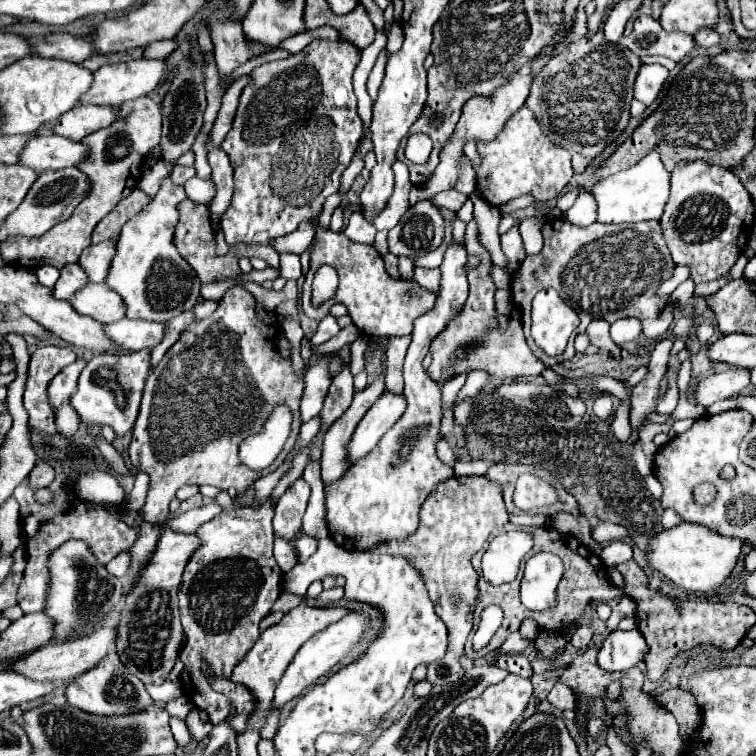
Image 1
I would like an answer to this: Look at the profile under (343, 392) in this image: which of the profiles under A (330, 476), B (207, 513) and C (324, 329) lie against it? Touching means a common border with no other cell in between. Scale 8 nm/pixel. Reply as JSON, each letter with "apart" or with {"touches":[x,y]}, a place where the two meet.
{"A":{"touches":[344,411]},"B":"apart","C":"apart"}

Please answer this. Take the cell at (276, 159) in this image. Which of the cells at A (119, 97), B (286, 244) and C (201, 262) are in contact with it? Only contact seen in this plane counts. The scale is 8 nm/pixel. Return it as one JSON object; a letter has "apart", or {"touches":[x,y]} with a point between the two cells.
{"A":"apart","B":{"touches":[292,231]},"C":{"touches":[251,244]}}

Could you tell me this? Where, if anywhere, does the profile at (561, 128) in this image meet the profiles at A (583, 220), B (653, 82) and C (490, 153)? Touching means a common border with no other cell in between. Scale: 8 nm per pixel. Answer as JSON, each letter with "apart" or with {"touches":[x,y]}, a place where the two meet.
{"A":"apart","B":{"touches":[634,79]},"C":{"touches":[551,139]}}

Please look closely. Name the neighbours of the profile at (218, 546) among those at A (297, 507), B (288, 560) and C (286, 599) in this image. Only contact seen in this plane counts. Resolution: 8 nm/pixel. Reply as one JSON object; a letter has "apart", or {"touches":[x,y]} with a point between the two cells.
{"A":{"touches":[271,521]},"B":{"touches":[276,559]},"C":{"touches":[274,602]}}

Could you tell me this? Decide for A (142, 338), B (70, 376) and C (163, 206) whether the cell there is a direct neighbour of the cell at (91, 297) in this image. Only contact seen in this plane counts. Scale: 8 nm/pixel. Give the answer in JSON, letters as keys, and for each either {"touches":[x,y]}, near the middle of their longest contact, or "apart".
{"A":{"touches":[114,321]},"B":"apart","C":{"touches":[119,295]}}

